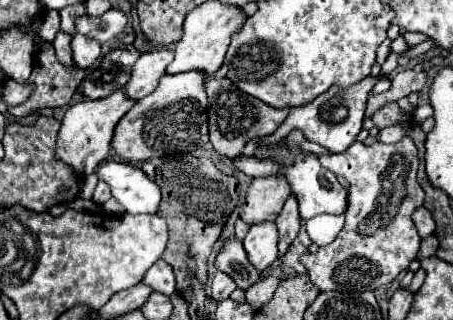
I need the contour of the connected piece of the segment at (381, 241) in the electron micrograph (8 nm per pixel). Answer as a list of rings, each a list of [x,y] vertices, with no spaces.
[[[403,138],[397,144],[363,144],[355,142],[351,144],[343,154],[331,154],[331,156],[321,156],[321,164],[329,168],[333,174],[343,174],[349,184],[351,184],[351,196],[347,196],[347,220],[339,236],[327,244],[321,246],[315,254],[301,254],[299,260],[307,268],[307,274],[311,282],[321,290],[377,290],[379,286],[385,286],[397,278],[401,270],[407,270],[411,260],[415,260],[415,254],[419,250],[421,238],[411,222],[411,214],[423,204],[425,192],[421,190],[417,182],[417,148],[411,138]]]

